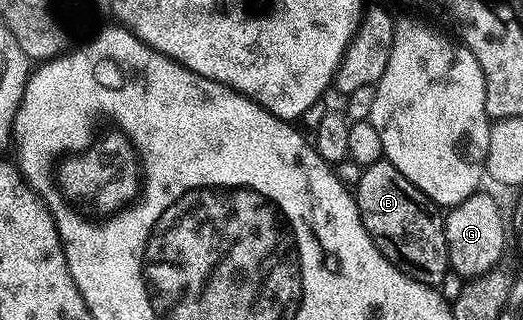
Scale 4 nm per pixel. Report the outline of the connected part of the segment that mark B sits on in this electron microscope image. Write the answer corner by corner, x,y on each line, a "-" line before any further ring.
386,158
375,164
368,164
362,169
359,176
359,185
354,185
353,195
359,207
359,217
365,226
365,230
373,238
373,242
389,258
391,264
395,264
413,279
423,284
439,286
449,271
447,263
447,243
445,242
445,216
440,205
434,204
426,194
417,190
401,170
397,170

